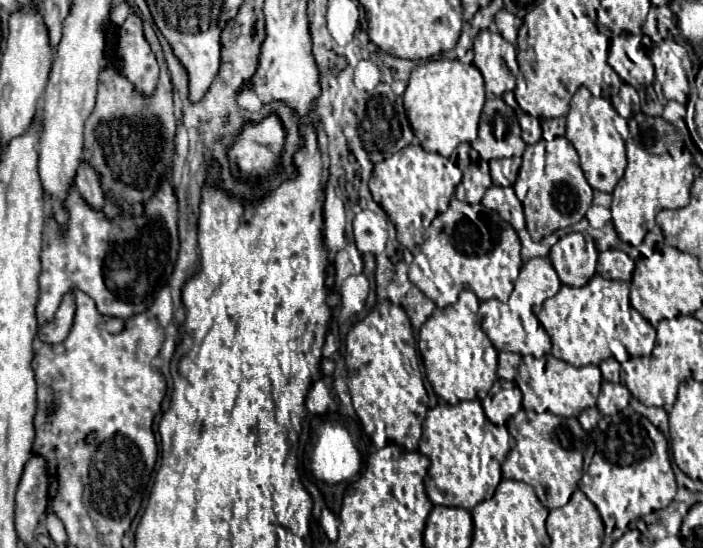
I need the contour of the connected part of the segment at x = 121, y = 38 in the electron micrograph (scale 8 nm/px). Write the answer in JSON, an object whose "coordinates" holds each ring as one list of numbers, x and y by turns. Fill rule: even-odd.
{"coordinates":[[128,15,118,33,116,55,120,61,122,75,134,85,134,89,150,97,156,91,160,65,156,55,142,33,142,21,136,15]]}

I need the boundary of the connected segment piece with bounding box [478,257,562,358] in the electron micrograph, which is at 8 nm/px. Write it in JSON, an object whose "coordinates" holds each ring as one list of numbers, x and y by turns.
{"coordinates":[[538,257,538,259,524,263,524,267,520,269,520,277,514,281,514,289,506,303,500,302,498,299,480,303,478,315,481,327,484,329,484,333,490,337,492,345,498,351,512,351,512,353,520,353,522,356,532,355,536,358,543,357,544,353,550,353,552,347,550,336,536,315,542,309,542,303,548,297,554,297,560,287,562,287,562,283,548,257,544,257,544,259]]}

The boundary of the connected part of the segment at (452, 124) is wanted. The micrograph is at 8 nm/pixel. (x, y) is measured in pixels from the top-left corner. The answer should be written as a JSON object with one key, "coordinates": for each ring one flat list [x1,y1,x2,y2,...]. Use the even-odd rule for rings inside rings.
{"coordinates":[[432,59,424,65,418,65,408,81,408,87,404,91,404,107,412,125,414,135,420,139,420,145,428,149,430,153,440,153,442,157,450,157,452,151,460,143,472,143,478,133,478,119,484,107,484,79,480,71,474,65,464,65,458,59]]}

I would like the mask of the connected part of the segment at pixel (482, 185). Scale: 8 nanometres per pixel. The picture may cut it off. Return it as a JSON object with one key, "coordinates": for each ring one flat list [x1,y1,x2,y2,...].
{"coordinates":[[464,146,457,150,457,165,464,172,462,181,456,188,455,197,472,205,480,203,482,195,492,185,489,163,480,159,478,152,472,148,468,150]]}

